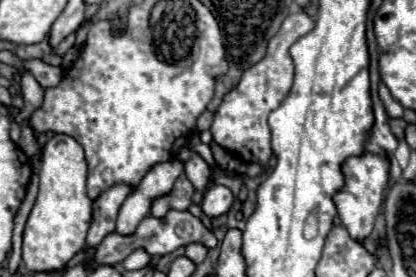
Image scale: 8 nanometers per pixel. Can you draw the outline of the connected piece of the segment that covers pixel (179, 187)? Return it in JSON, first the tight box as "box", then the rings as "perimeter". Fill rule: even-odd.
{"box":[151,174,195,216],"perimeter":[[[181,174],[175,184],[173,190],[169,194],[157,196],[152,202],[151,214],[153,216],[165,216],[167,210],[187,210],[193,204],[193,194],[195,194],[195,186],[187,180],[185,174]]]}

